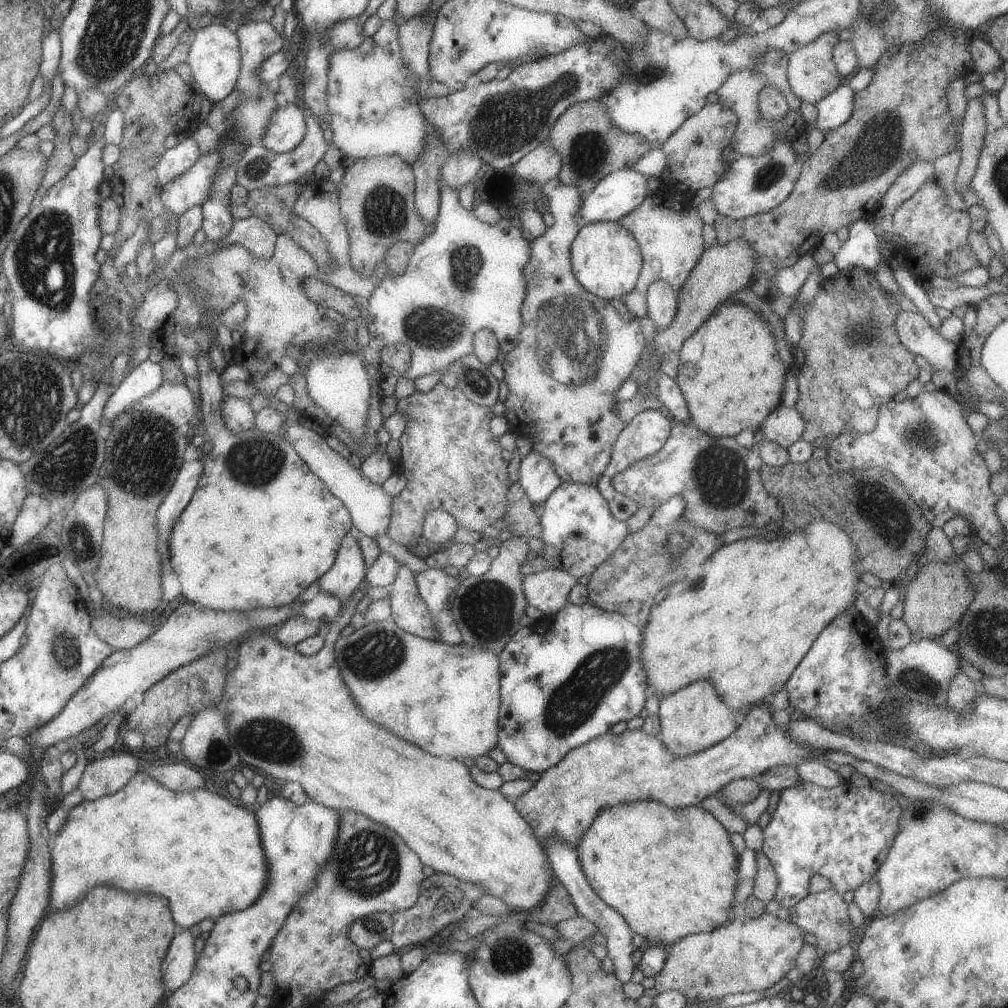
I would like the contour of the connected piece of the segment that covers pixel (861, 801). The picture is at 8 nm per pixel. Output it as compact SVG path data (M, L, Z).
M799 781L778 794L778 801L771 814L770 820L762 828L762 852L771 862L773 872L777 876L777 890L773 900L783 906L791 908L807 893L809 878L819 874L831 882L831 886L840 895L846 890L855 890L863 882L876 876L877 869L883 864L884 858L893 844L893 838L899 830L899 818L903 810L899 807L891 792L855 787L850 782L843 782L835 788L826 789L816 784Z

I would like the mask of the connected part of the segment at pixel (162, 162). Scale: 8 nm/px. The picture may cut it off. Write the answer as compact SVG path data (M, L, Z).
M186 137L185 140L177 142L175 146L166 150L156 164L160 187L167 184L172 178L177 178L179 174L187 172L195 164L199 155L197 143L191 137Z

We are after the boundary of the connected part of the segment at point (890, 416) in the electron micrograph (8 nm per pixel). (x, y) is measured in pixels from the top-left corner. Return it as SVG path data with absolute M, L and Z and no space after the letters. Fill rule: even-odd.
M941 389L931 392L921 390L914 398L906 398L903 401L889 399L878 406L876 425L871 432L845 430L829 442L824 459L834 471L865 470L873 467L891 470L905 486L912 501L915 500L923 518L931 527L940 527L946 520L959 516L972 526L974 536L1003 556L1005 538L994 511L997 497L989 488L989 469L977 452L976 437L965 422L965 414L966 410L957 401L956 396Z

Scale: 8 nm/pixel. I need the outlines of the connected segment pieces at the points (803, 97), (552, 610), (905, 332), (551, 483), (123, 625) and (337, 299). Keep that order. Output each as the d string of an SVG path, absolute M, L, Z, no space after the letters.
M836 29L820 34L813 42L800 46L797 50L793 50L787 55L787 80L793 94L801 102L817 104L819 100L825 98L827 94L831 94L840 85L840 75L835 70L832 58L833 46L839 42L837 31Z
M547 569L525 575L522 590L527 605L544 614L555 614L567 604L567 595L575 583L576 578L565 570Z
M899 311L893 324L901 344L914 355L922 356L931 368L952 372L957 367L956 345L935 332L918 312Z
M531 450L520 458L517 483L525 490L532 506L544 504L551 491L555 490L560 482L559 476L553 470L553 462L547 456Z
M101 615L93 618L90 625L95 636L111 646L113 650L127 650L153 634L153 628L134 615L123 616L123 618Z
M303 278L301 289L305 296L315 302L317 306L336 310L349 320L357 321L359 317L365 314L363 310L357 307L349 294L331 286L331 284L321 282L317 278Z

